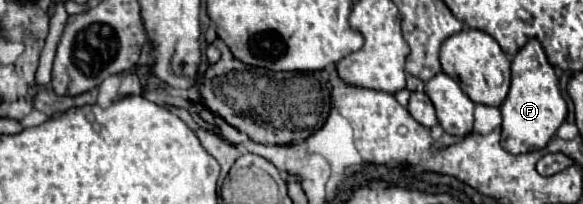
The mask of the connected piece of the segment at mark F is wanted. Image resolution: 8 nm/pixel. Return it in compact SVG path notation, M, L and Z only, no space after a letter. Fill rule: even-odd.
M529 40L529 44L525 44L511 62L511 88L501 104L501 146L511 154L543 150L567 118L567 104L561 95L559 80L541 44L537 40Z

